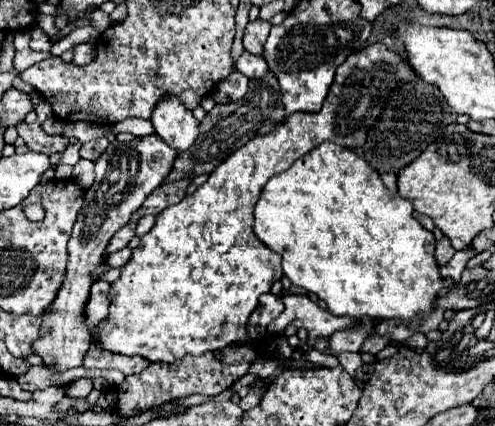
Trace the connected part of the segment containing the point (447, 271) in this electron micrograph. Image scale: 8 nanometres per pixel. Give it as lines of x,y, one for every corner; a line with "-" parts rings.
466,247
466,249
462,249
462,251
456,251
456,255
454,255
446,265
440,267
442,279
450,279
452,283
458,283
458,281
460,281
460,273
464,271
468,259
472,259
474,255
476,255
474,247

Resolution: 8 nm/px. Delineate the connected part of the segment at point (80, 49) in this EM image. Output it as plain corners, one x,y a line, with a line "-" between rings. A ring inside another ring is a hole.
86,41
74,47
74,65
88,65
94,59
94,41

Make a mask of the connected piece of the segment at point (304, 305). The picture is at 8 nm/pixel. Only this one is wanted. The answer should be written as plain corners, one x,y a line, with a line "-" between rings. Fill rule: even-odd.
286,293
282,295
284,301
284,311
278,319
274,319
268,329
272,333
284,333
284,327
298,319
304,329
308,331
308,345
314,345
316,337
330,337
338,329
348,329
354,327
358,321
348,317
348,315
332,315
328,309
318,307
318,303
310,301
308,295
298,295
298,293

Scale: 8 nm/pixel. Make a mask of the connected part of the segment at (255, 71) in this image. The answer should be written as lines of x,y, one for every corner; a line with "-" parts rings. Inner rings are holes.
244,51
244,53
240,55
240,59
236,61
236,69
238,69
242,75
246,75
248,79
260,79
260,77
266,75
268,65
266,65
266,61
264,61
260,55
252,55
252,53

